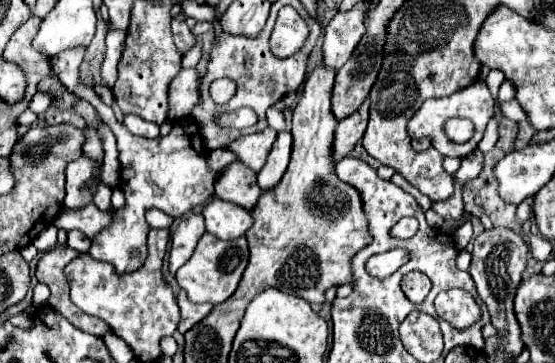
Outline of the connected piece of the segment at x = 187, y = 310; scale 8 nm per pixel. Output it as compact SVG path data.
M184 291L178 293L176 301L178 301L178 307L180 307L180 323L178 323L178 331L180 333L186 333L188 327L196 325L198 321L202 321L212 311L212 305L210 303L204 303L204 305L190 303Z

